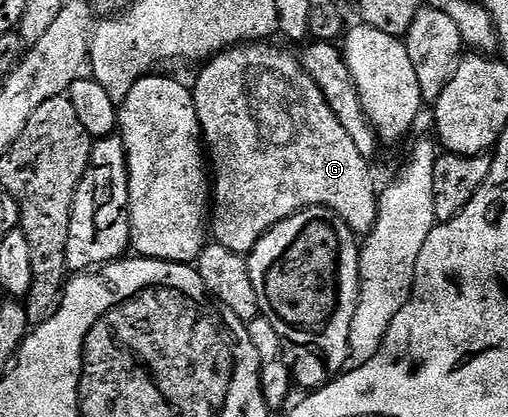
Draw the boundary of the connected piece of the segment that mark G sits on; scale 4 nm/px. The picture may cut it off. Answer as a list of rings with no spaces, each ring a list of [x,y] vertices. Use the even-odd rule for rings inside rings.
[[[254,41],[244,45],[231,47],[219,55],[213,56],[204,64],[205,67],[197,75],[197,84],[192,84],[193,100],[195,101],[195,113],[199,117],[201,126],[201,138],[207,148],[208,158],[211,160],[211,239],[212,242],[223,245],[223,249],[231,249],[231,253],[239,253],[248,256],[249,252],[255,249],[255,245],[269,230],[279,221],[291,217],[308,207],[329,207],[341,220],[353,230],[353,234],[364,237],[372,231],[377,220],[377,200],[379,198],[379,187],[373,184],[373,171],[370,160],[355,149],[355,141],[339,125],[339,117],[331,113],[331,105],[327,105],[325,94],[307,77],[307,73],[302,69],[298,58],[288,55],[285,51],[280,51],[277,47],[269,47],[268,42]]]

